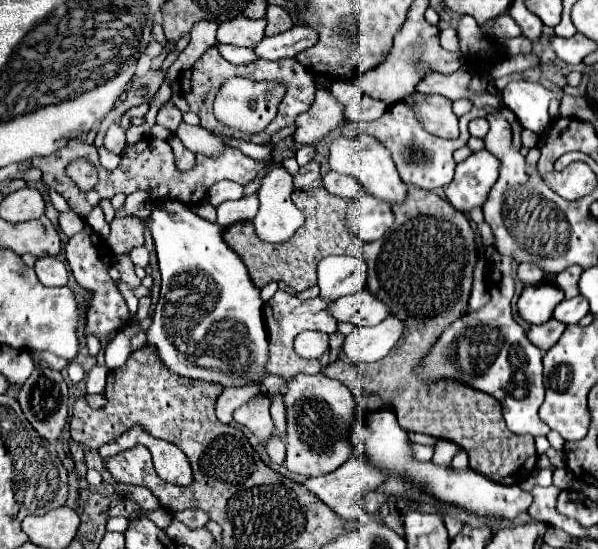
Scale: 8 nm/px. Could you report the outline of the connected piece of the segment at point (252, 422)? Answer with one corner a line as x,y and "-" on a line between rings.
262,396
256,402
248,402
234,412
234,420
240,426
246,426
262,444
274,434
274,424
270,418
270,398

